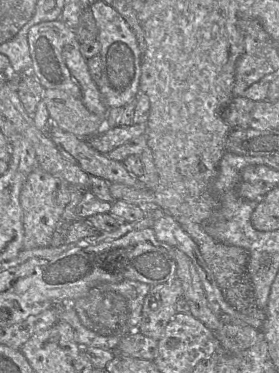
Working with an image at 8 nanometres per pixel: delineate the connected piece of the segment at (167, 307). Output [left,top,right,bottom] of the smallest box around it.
[137,278,183,341]

